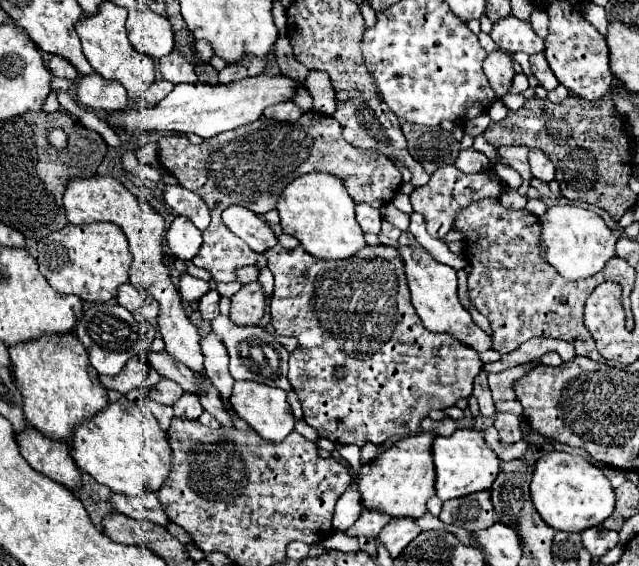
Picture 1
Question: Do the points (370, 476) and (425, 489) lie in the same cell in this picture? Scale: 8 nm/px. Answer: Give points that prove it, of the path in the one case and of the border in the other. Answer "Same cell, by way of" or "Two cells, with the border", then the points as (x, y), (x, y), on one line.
Same cell, by way of (373, 488), (422, 492)

